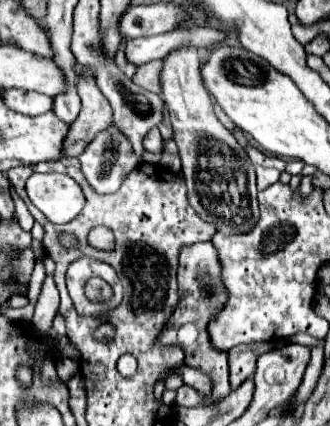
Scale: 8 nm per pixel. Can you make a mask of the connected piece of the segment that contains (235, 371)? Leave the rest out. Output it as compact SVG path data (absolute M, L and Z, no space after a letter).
M254 343L254 345L238 345L228 351L232 389L238 389L248 377L254 375L256 359L270 349L272 349L272 343Z

